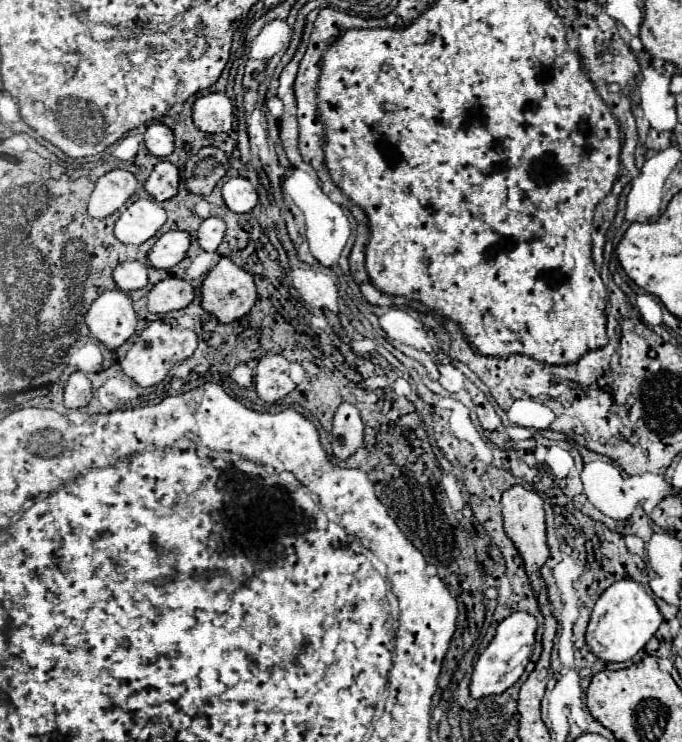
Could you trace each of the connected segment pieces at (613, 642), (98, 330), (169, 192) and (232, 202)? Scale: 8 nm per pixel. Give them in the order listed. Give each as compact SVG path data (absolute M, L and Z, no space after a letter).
M621 579L609 585L597 599L587 625L587 647L603 661L629 661L645 647L645 643L655 635L661 623L663 617L653 597L649 597L637 581Z
M113 289L101 293L85 315L91 337L107 345L109 349L121 347L137 327L137 315L133 311L127 293Z
M159 161L153 167L153 173L145 181L145 191L155 201L167 201L171 199L179 189L179 171L169 161Z
M233 177L223 185L223 201L233 213L249 213L257 205L257 191L245 177Z

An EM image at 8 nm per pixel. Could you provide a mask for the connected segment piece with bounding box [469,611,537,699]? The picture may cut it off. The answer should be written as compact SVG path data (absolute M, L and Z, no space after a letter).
M523 611L509 615L507 619L503 619L499 623L493 641L487 645L487 649L479 655L479 659L475 663L471 685L469 685L469 693L473 699L481 699L487 695L501 695L523 675L523 671L529 663L531 651L533 651L535 631L537 631L535 617L529 613L523 613Z

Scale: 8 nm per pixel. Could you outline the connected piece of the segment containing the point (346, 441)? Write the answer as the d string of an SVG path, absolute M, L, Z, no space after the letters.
M341 403L331 429L331 447L333 455L339 461L351 457L363 445L363 421L359 411L351 403Z

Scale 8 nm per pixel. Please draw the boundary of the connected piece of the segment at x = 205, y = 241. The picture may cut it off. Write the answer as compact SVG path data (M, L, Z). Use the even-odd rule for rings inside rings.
M209 217L197 229L199 247L205 249L205 251L215 251L219 247L219 243L223 241L223 235L225 235L225 223L223 223L223 219Z

